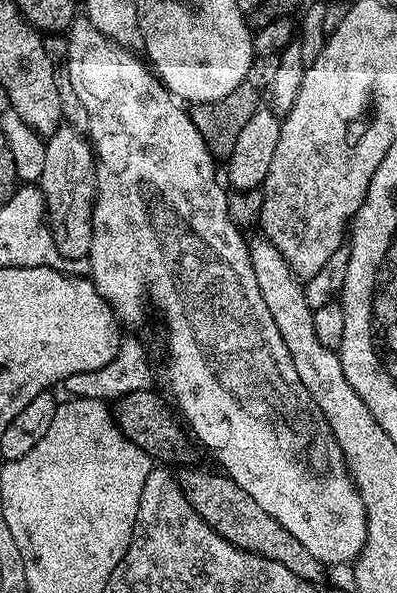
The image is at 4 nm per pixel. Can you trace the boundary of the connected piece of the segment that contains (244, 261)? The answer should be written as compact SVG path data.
M85 18L75 19L68 29L66 36L66 58L64 70L72 82L72 90L76 90L76 98L84 102L84 110L88 110L90 119L89 139L94 149L94 213L92 214L92 246L90 247L89 279L94 281L96 290L107 302L110 309L123 325L138 324L146 316L146 292L150 292L150 300L162 311L166 319L166 356L170 361L166 364L166 376L170 379L170 392L174 395L173 403L178 403L177 411L181 419L188 425L193 439L198 440L214 452L216 459L222 463L221 471L252 498L264 510L264 514L272 514L296 542L300 542L312 553L319 564L353 565L362 553L362 547L366 541L366 511L364 502L360 498L358 489L354 486L354 479L350 471L346 469L346 463L342 457L340 446L316 402L312 402L312 394L304 390L304 382L300 382L300 374L296 374L296 366L292 366L292 354L288 354L288 346L284 346L284 338L280 338L280 330L276 330L276 322L260 294L260 286L256 282L256 272L252 270L250 261L250 248L243 233L230 216L229 202L227 200L227 189L220 179L220 168L214 156L204 146L204 138L200 138L200 130L192 122L189 111L170 91L162 85L161 80L154 75L153 71L141 59L137 60L135 53L117 44L112 38L100 34L96 26L90 24Z

